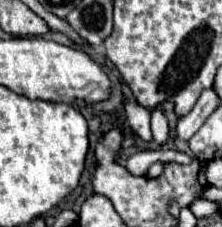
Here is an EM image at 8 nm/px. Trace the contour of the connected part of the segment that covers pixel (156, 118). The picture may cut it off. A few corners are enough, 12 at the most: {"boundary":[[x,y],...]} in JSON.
{"boundary":[[161,109],[151,113],[153,139],[159,145],[169,137],[167,119]]}

